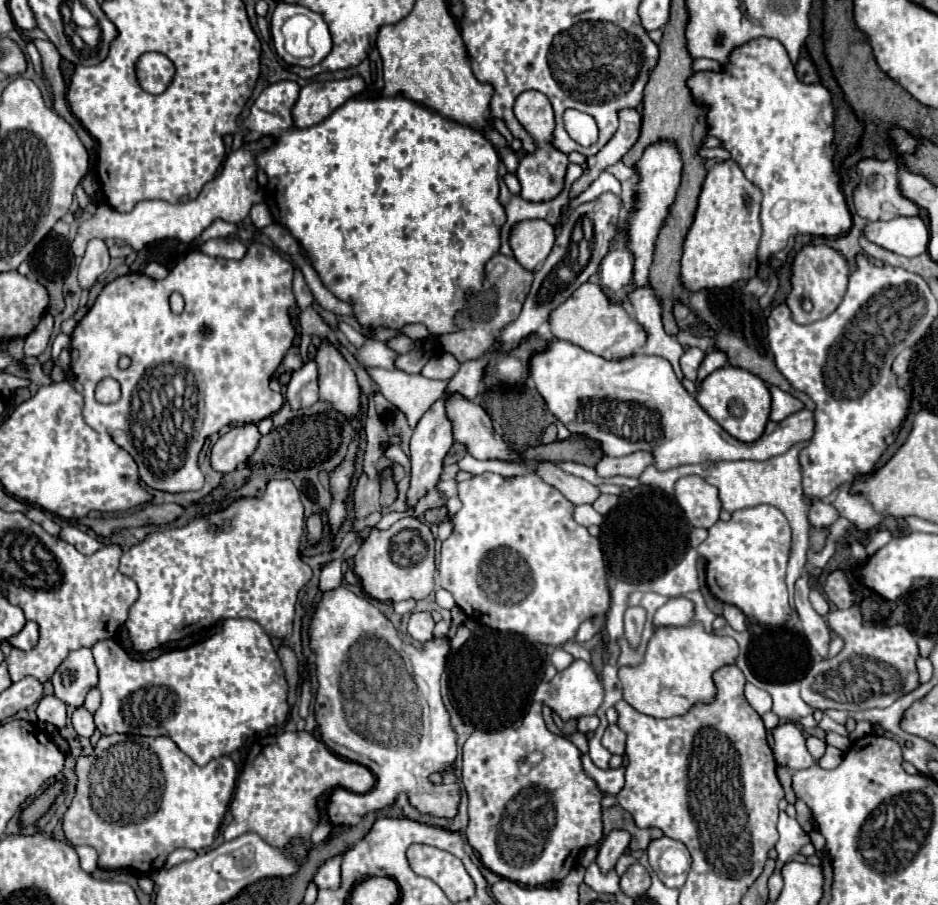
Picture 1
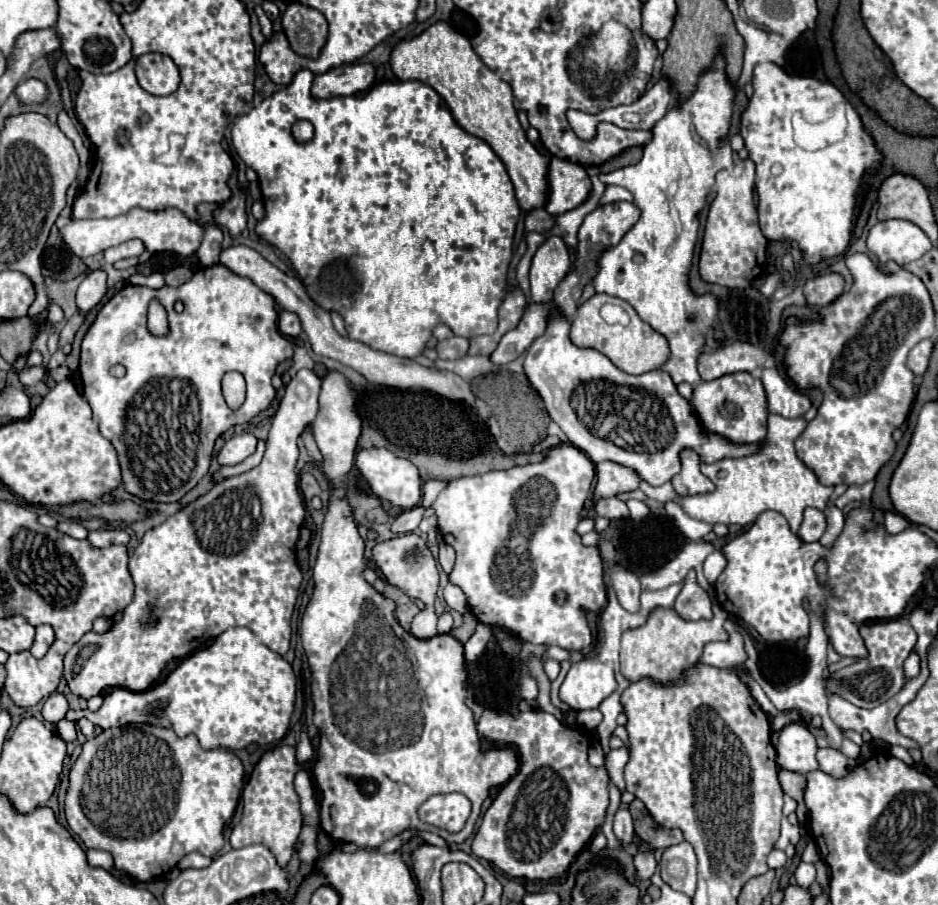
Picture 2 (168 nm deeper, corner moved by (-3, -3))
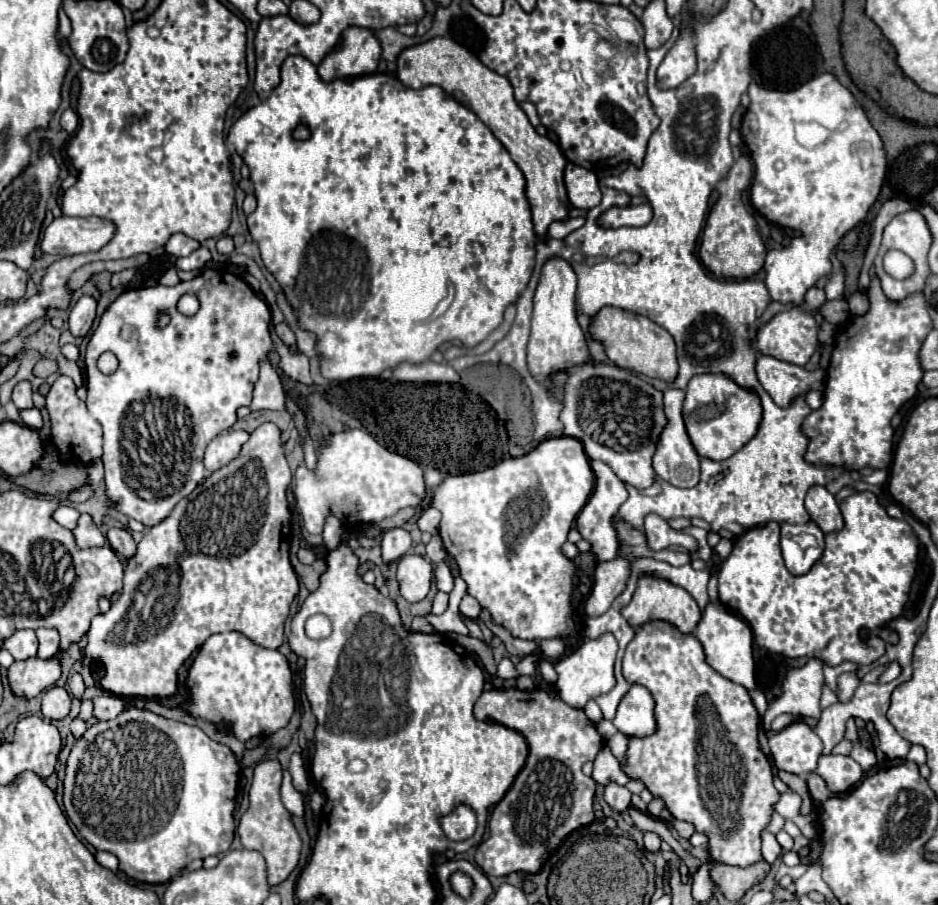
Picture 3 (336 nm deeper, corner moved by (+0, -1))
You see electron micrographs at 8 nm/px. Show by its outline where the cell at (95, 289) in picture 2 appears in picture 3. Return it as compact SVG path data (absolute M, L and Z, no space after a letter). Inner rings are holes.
M82 295L70 311L68 325L70 325L72 335L84 337L90 331L94 317L96 317L96 299L92 295Z

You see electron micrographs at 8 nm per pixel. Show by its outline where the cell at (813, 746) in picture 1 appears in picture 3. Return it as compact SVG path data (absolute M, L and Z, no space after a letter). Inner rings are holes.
M834 753L822 755L818 759L816 773L826 781L828 789L836 795L850 791L862 779L862 767L852 757L834 755Z

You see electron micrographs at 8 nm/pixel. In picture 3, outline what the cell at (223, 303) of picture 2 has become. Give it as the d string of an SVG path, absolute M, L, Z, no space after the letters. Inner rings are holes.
M204 269L192 281L182 281L174 287L156 285L124 291L104 311L86 345L86 407L104 429L102 463L106 469L106 493L116 503L118 511L148 527L158 525L170 515L176 503L188 497L200 479L206 477L202 463L206 445L220 431L236 423L234 413L238 407L250 407L260 363L268 361L268 353L274 349L270 321L268 305L240 275L216 269ZM186 293L196 295L200 301L200 309L192 317L186 317L176 309L178 299ZM158 309L170 313L170 325L162 331L156 329ZM104 351L112 351L120 361L114 375L104 375L96 367L96 361Z

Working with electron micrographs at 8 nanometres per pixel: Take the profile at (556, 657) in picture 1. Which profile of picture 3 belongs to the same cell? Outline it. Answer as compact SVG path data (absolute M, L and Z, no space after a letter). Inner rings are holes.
M540 659L538 661L538 671L540 671L540 677L546 681L546 683L554 683L556 681L556 671L554 671L554 665L548 661L548 659Z

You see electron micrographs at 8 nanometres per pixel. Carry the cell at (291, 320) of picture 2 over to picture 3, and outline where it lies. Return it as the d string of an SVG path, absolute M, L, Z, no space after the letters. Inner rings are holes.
M282 321L282 323L278 323L276 327L274 327L274 331L276 331L276 335L286 343L286 345L294 345L296 343L296 337L294 337L294 333L292 333L292 329L288 327L288 323L286 321Z

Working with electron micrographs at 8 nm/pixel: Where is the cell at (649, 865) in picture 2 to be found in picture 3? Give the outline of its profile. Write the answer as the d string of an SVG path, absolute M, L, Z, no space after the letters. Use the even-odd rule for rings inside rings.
M644 833L644 849L646 853L660 853L660 837L656 833Z

